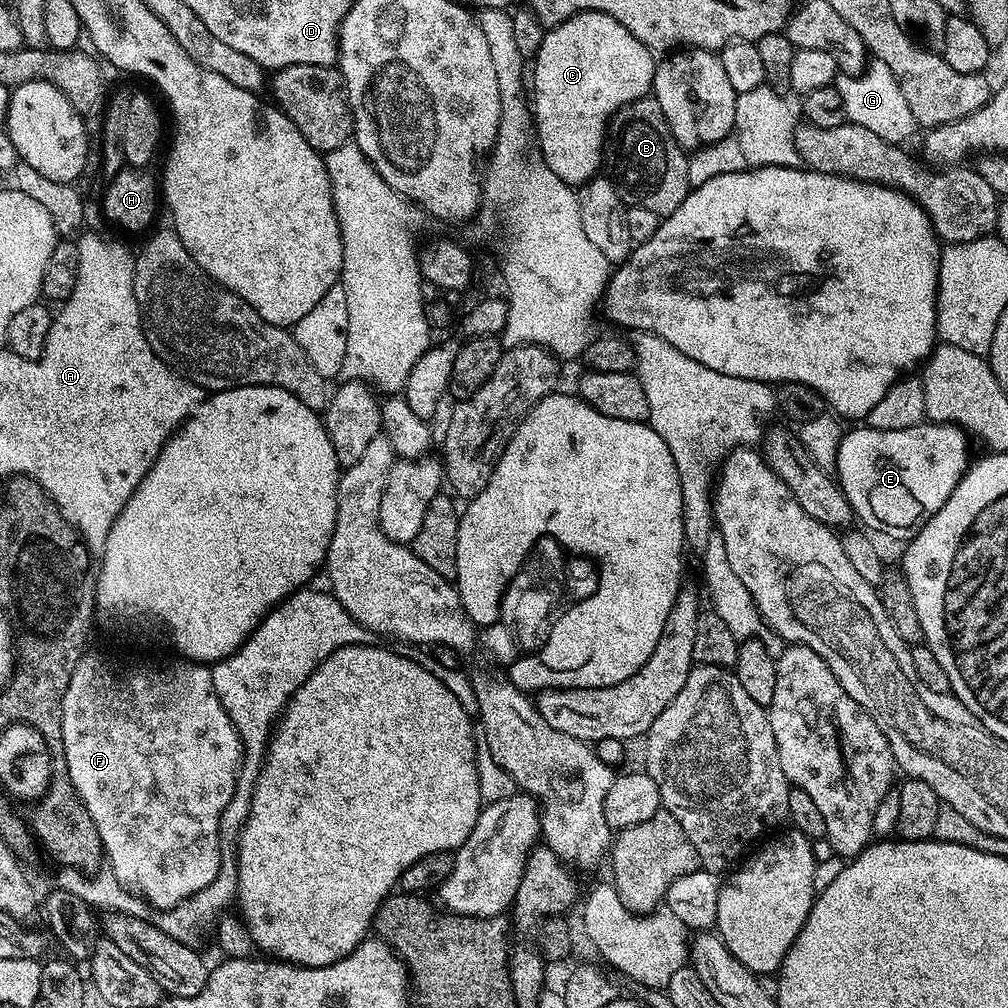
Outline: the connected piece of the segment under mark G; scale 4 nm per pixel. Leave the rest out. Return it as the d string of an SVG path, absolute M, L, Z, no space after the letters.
M872 58L869 59L868 67L859 76L841 75L835 81L834 87L838 94L842 94L842 106L845 117L851 123L858 126L866 126L878 138L886 138L886 142L903 145L904 140L912 136L912 131L917 131L918 125L910 105L902 95L902 86L898 86L896 76L886 66L886 62Z

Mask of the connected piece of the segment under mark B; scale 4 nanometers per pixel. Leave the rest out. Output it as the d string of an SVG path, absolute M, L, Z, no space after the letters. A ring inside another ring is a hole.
M649 94L622 106L612 115L607 136L606 164L616 168L610 172L610 179L616 185L618 194L623 198L625 205L645 207L652 210L661 218L669 216L678 206L682 206L684 199L688 197L690 185L688 183L687 166L689 153L680 147L666 118L662 114L662 106L658 106L656 97Z

